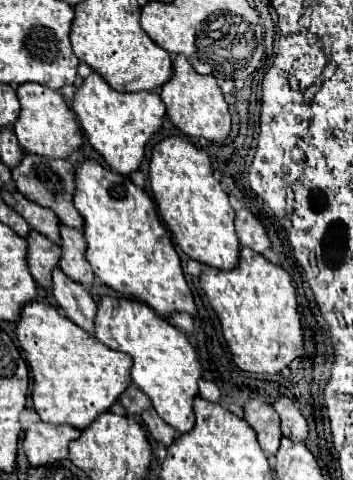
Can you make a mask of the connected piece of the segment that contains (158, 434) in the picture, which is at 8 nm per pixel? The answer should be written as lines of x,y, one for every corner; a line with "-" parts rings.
152,408
144,410
140,416
142,416
142,422
146,424
146,428
148,428
148,432
150,432
150,436
154,440
158,440
158,442
162,442
162,444
168,446
178,436
178,432
172,426
168,426

